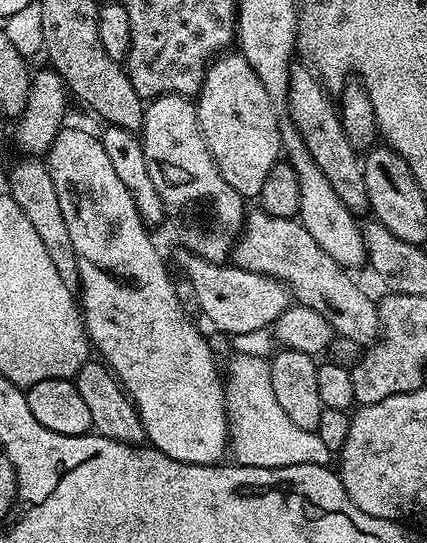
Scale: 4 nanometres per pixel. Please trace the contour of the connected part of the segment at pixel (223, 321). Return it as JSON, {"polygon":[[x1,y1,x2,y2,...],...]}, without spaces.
{"polygon":[[183,248,177,249,176,262,181,266,183,273,194,284,197,294,200,296,200,308,203,317,208,317,220,330,228,334,256,334,259,330,271,327,280,317,285,308,290,305,290,295,287,286,265,274,250,272,238,268,235,264,211,262,202,256,193,254,192,251]]}

